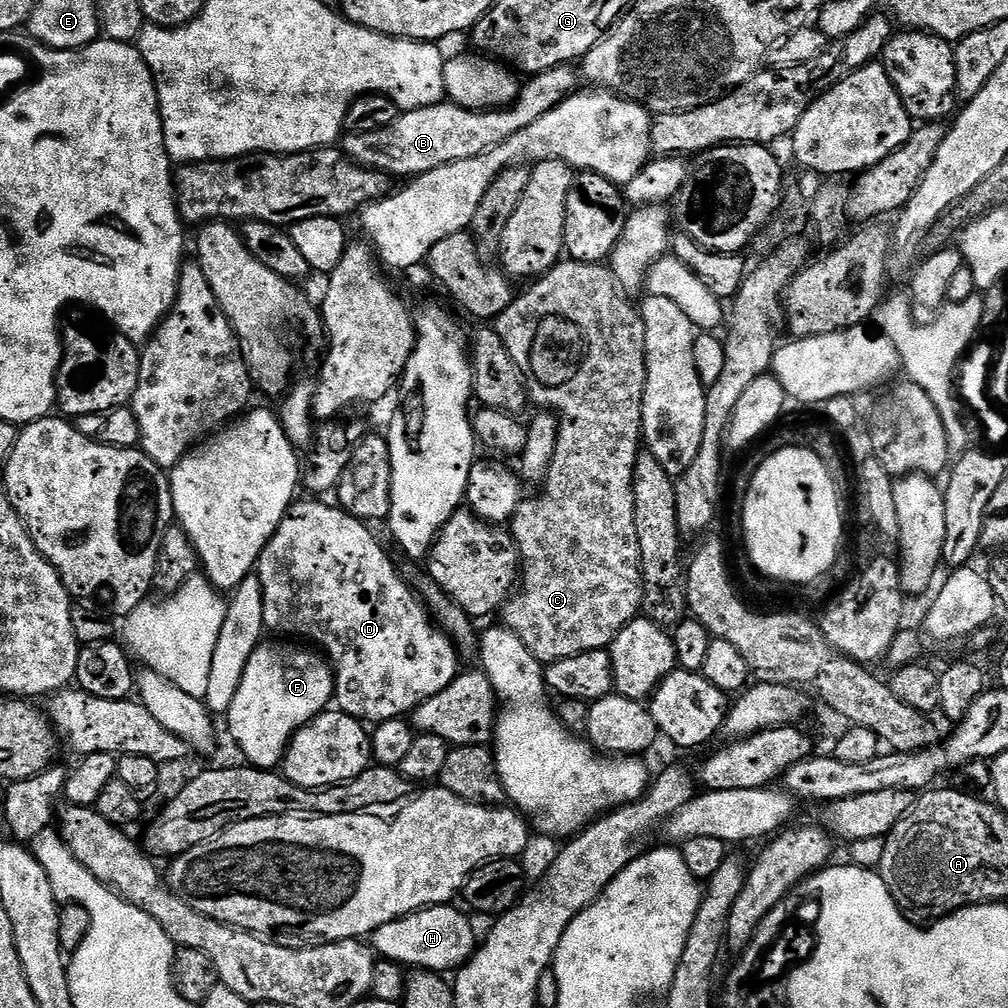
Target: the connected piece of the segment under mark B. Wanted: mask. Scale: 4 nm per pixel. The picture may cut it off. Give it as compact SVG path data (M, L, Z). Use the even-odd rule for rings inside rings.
M561 66L535 73L531 78L523 81L519 96L512 104L507 107L497 107L495 110L472 111L456 103L445 102L418 110L400 112L396 121L389 128L373 132L347 133L342 140L342 151L349 160L356 161L364 168L376 168L380 172L387 172L392 178L396 178L396 176L415 178L443 164L458 162L462 158L474 158L478 154L506 142L506 138L526 130L526 126L530 126L530 122L538 122L538 118L542 118L542 114L546 114L554 106L561 104L568 96L573 95L578 88L576 85L578 72L577 69L576 72L574 69L575 67L572 66Z

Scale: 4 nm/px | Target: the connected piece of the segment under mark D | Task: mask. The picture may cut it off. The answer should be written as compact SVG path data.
M300 498L293 503L260 555L258 575L262 582L264 627L269 633L285 632L288 638L305 636L313 640L308 641L313 645L321 644L316 646L326 653L336 673L334 704L339 711L361 722L407 717L422 702L434 698L456 680L458 649L447 632L430 618L417 593L404 585L405 577L372 537L368 529L371 527L365 521L351 516L335 503L307 499Z

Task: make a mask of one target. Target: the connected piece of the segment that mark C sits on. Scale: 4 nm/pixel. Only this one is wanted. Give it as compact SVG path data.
M571 258L561 259L545 276L539 277L524 293L517 295L506 310L494 321L496 333L502 338L506 350L510 350L510 358L519 366L528 381L528 394L540 406L551 406L558 416L558 446L554 450L554 458L548 466L548 474L542 481L544 493L533 500L521 499L510 521L510 531L520 551L522 575L518 581L518 590L513 591L502 609L503 627L509 628L515 636L534 654L541 665L547 666L562 658L570 658L574 654L582 654L599 648L607 649L612 639L642 612L644 598L644 581L640 574L640 551L638 550L638 534L634 526L634 462L636 455L642 451L642 402L646 390L646 350L644 349L644 323L637 305L631 304L629 293L620 287L611 267L603 263L587 264Z

